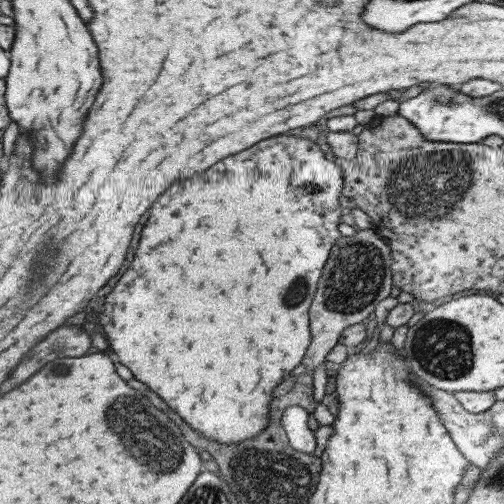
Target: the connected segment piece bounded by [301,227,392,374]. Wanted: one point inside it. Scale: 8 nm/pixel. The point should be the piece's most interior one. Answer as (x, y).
(357, 276)

